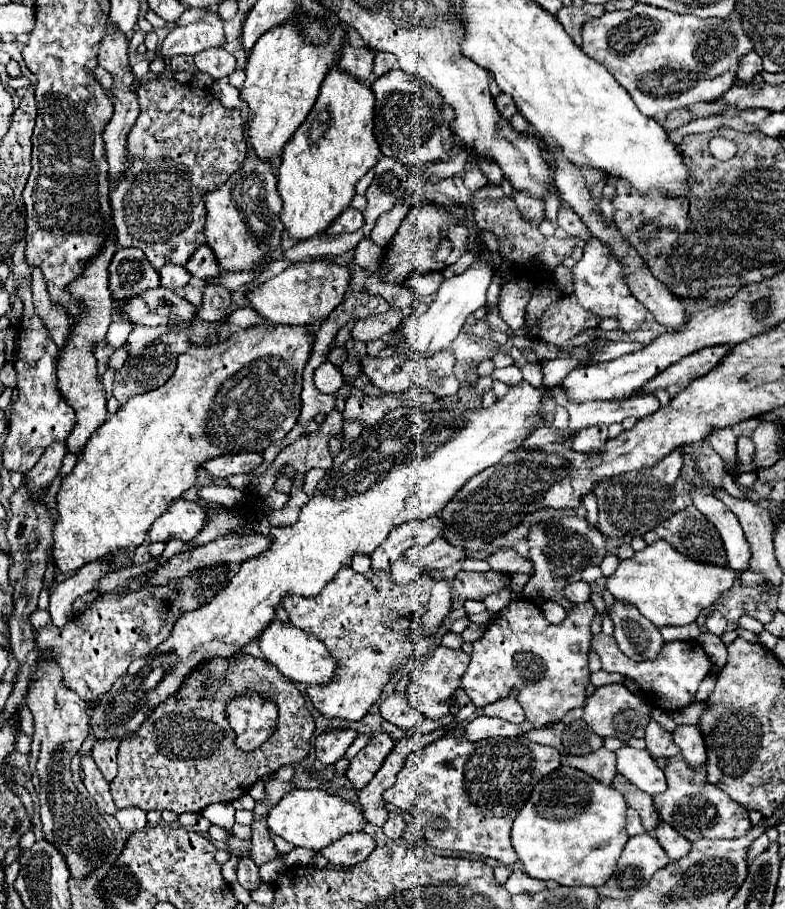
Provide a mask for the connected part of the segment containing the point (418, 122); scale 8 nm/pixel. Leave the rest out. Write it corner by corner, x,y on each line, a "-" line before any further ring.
391,69
371,85
375,95
375,139
379,149
387,157
395,157
405,165
419,165
447,157
451,149
449,123
453,111
441,101
435,89
427,87
419,77
405,71

